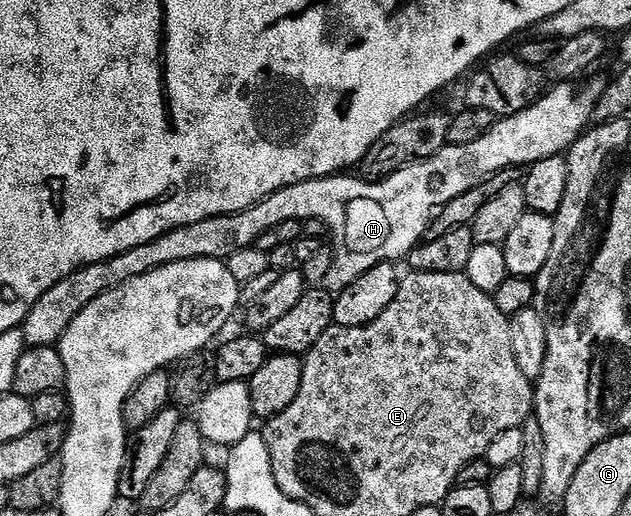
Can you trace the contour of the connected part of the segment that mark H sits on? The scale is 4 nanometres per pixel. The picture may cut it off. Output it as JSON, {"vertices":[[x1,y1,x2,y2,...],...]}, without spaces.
{"vertices":[[595,79,584,91,575,91,574,82,555,83,552,91,550,88,531,107,500,118,489,133,473,141,473,145,442,147,433,157,402,167,388,179,350,179,350,174,340,173,325,179,301,181,275,191,260,203,249,205,249,209,178,227,153,241,145,241,145,245,137,245,137,249,129,249,117,257,77,269,69,273,69,277,57,281,57,285,53,285,53,289,49,289,49,293,45,293,41,301,29,309,21,328,24,344,27,347,54,347,77,313,81,313,81,309,89,309,89,305,106,291,177,261,225,261,241,249,256,246,261,233,269,233,273,225,281,225,281,221,286,219,320,219,331,230,335,238,335,260,331,275,325,277,322,286,332,293,344,291,357,281,357,277,378,263,399,261,407,256,418,243,423,242,439,208,453,201,453,197,461,197,461,193,473,189,498,171,523,169,545,157,563,155,592,126,595,104,603,96,604,86,604,80]]}

